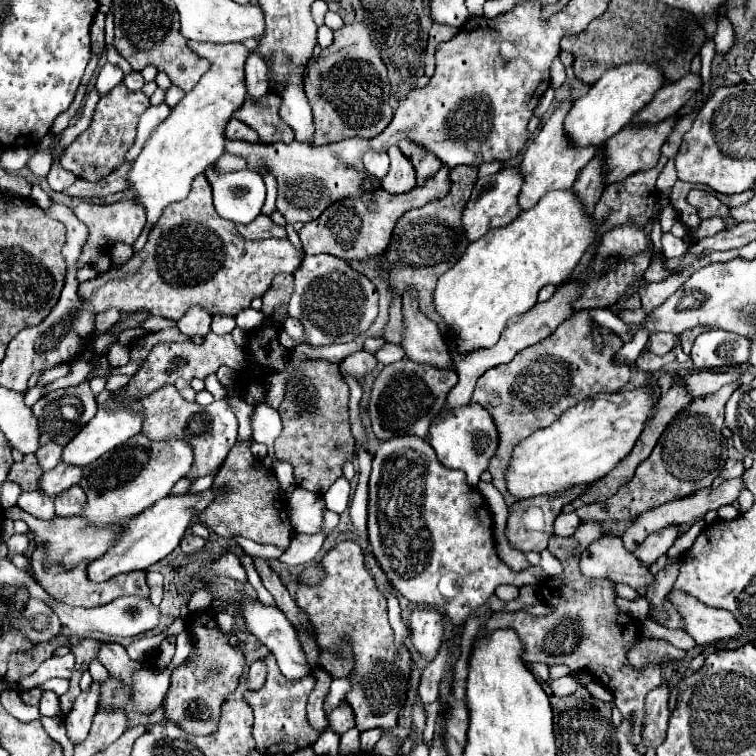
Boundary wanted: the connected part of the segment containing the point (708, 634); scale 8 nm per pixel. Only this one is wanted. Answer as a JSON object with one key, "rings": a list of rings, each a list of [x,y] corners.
{"rings":[[[673,589],[669,591],[669,599],[673,599],[673,607],[681,615],[681,619],[685,619],[685,631],[699,645],[729,639],[741,631],[741,625],[729,611],[705,607],[705,603],[697,603],[697,599],[693,599],[691,595]]]}

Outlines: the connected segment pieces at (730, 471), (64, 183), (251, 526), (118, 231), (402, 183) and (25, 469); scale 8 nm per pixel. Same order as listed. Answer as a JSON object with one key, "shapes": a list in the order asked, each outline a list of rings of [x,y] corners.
{"shapes":[[[[727,459],[727,463],[725,463],[725,467],[723,467],[723,471],[719,473],[719,477],[721,479],[731,479],[731,477],[735,477],[735,475],[743,475],[743,463],[741,461],[735,461],[735,459]]],[[[51,165],[51,171],[47,175],[47,181],[49,181],[49,187],[53,191],[63,191],[63,189],[71,187],[77,181],[77,177],[71,171],[65,171],[59,165]]],[[[235,443],[231,453],[227,455],[223,467],[217,473],[215,485],[225,487],[225,501],[223,501],[223,497],[219,497],[203,513],[199,513],[199,519],[209,529],[213,529],[217,535],[221,535],[225,539],[233,539],[233,537],[241,535],[241,537],[257,541],[257,543],[289,547],[294,532],[287,509],[285,509],[285,493],[281,491],[281,487],[275,479],[275,473],[251,455],[249,443]]],[[[129,199],[111,203],[111,205],[89,205],[89,203],[81,203],[73,209],[73,213],[89,227],[89,239],[83,247],[83,253],[79,257],[79,267],[83,267],[85,263],[93,263],[95,255],[99,251],[105,251],[107,245],[113,245],[117,241],[125,241],[125,243],[135,243],[137,237],[141,235],[143,227],[145,227],[145,211],[141,211],[141,203],[133,203]]],[[[389,149],[389,159],[391,159],[391,169],[389,173],[381,179],[381,187],[393,195],[403,193],[413,189],[417,175],[413,171],[413,163],[409,163],[409,157],[403,155],[401,149]]],[[[35,455],[23,457],[21,463],[13,463],[9,471],[11,481],[19,481],[19,485],[31,485],[31,489],[37,489],[37,479],[41,479],[41,469],[37,465]]]]}

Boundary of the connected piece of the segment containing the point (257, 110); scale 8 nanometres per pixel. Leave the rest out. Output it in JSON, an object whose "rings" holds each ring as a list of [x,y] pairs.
{"rings":[[[275,93],[265,95],[259,103],[253,103],[249,97],[245,99],[243,107],[235,113],[235,117],[249,127],[253,127],[261,143],[291,143],[295,139],[293,129],[281,119],[279,115],[279,105],[281,97]]]}

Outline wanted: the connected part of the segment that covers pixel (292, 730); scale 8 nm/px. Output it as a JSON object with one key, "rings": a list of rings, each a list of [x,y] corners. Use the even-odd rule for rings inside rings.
{"rings":[[[273,653],[263,657],[263,661],[267,665],[267,681],[261,687],[261,691],[247,693],[247,703],[255,713],[253,737],[257,741],[257,751],[261,755],[273,755],[277,751],[291,755],[297,749],[313,745],[317,741],[317,737],[321,735],[321,731],[313,731],[313,727],[309,725],[309,719],[307,719],[307,699],[315,687],[315,679],[313,679],[313,675],[301,677],[297,681],[285,679],[285,675],[281,675],[281,669],[277,667],[277,661],[273,659]]]}

